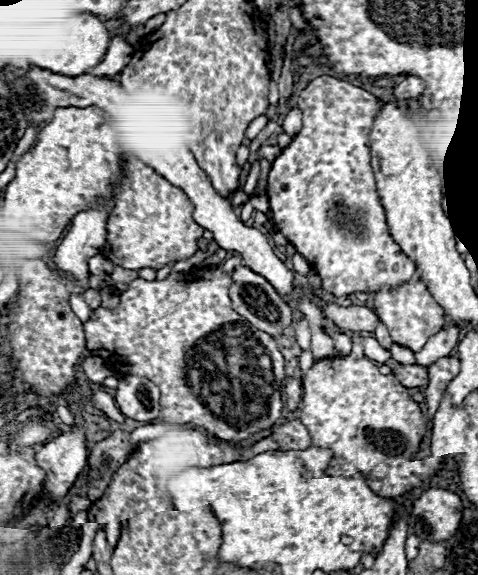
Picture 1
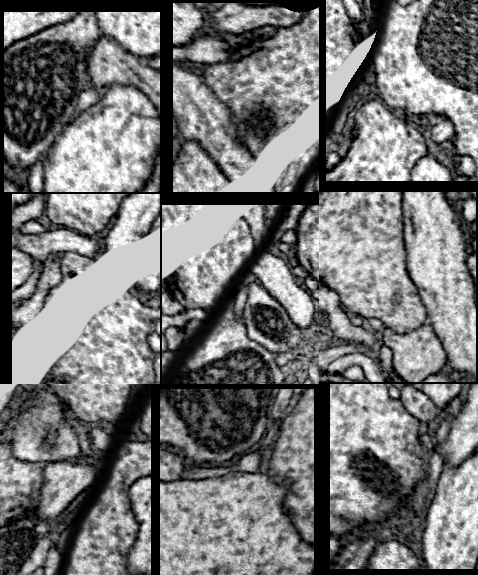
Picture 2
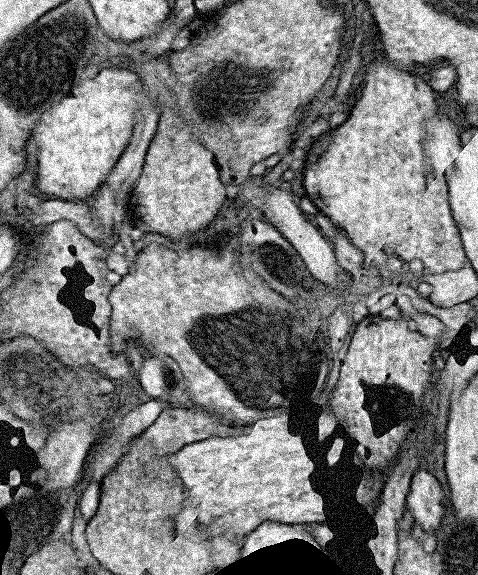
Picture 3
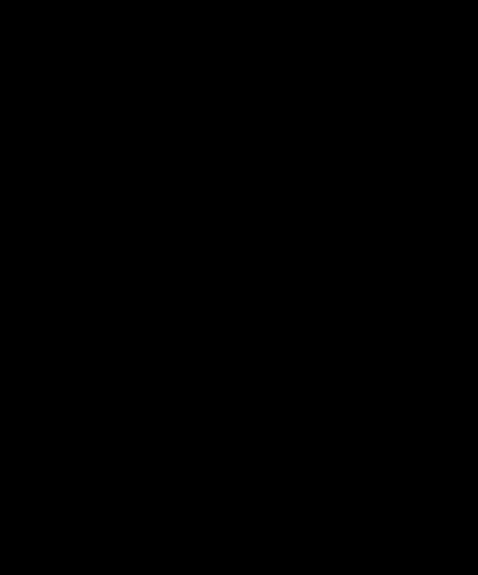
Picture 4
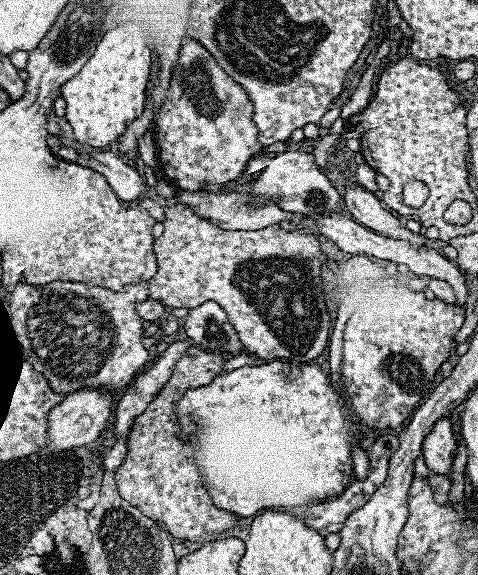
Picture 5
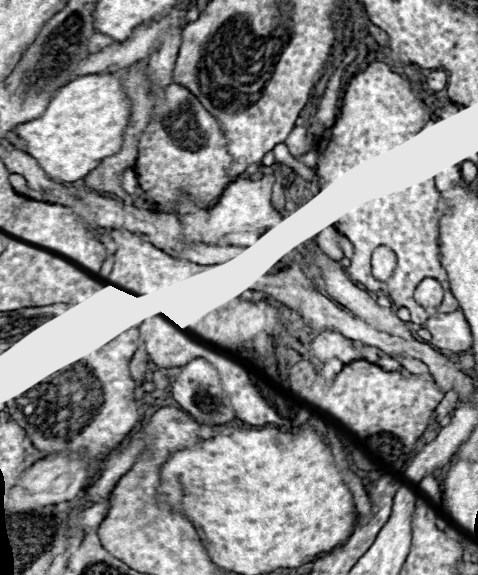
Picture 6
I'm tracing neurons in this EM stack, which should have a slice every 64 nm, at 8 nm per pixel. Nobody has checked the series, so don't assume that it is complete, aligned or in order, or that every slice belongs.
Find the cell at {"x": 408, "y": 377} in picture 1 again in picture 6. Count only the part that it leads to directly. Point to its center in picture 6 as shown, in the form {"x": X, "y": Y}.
{"x": 410, "y": 363}

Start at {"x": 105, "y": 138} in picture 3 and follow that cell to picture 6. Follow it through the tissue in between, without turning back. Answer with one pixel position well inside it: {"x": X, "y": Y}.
{"x": 68, "y": 142}

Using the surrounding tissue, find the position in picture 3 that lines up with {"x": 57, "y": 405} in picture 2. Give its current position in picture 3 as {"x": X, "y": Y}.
{"x": 42, "y": 356}

